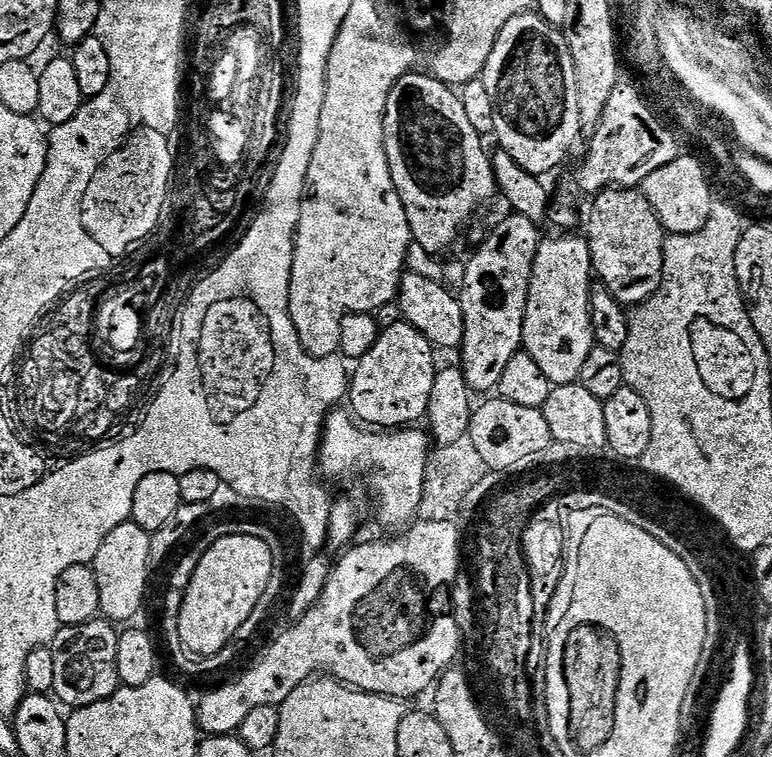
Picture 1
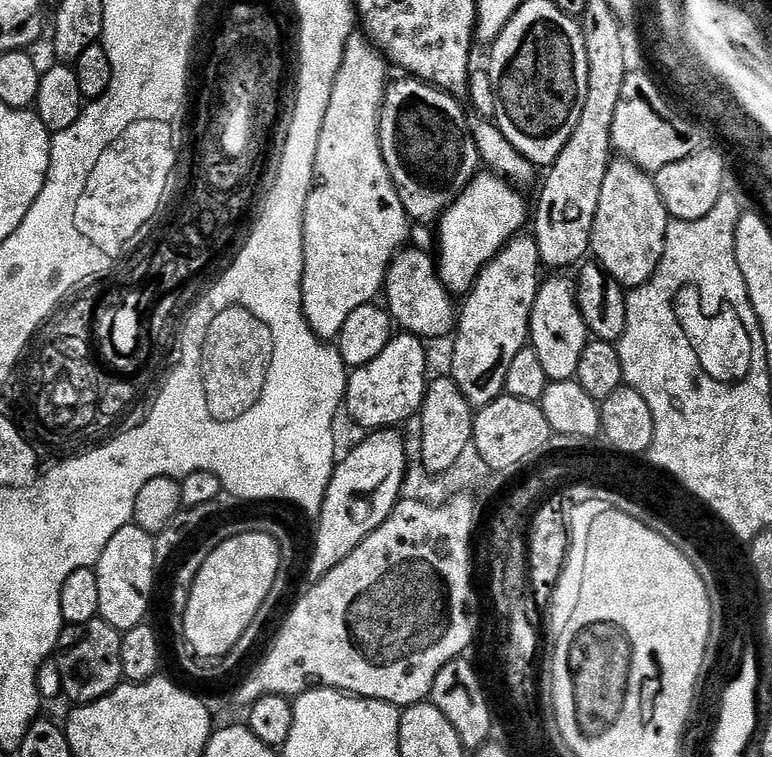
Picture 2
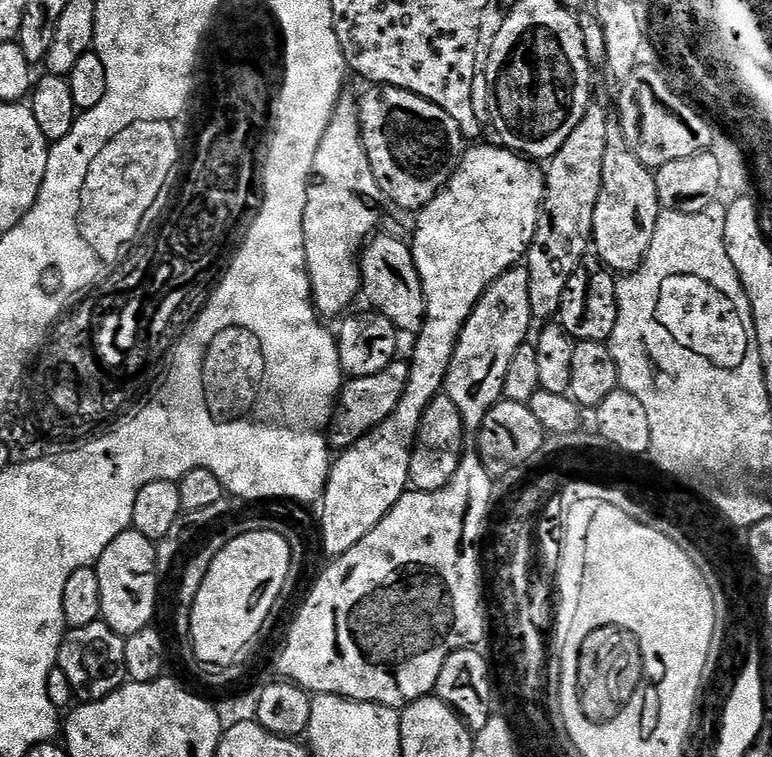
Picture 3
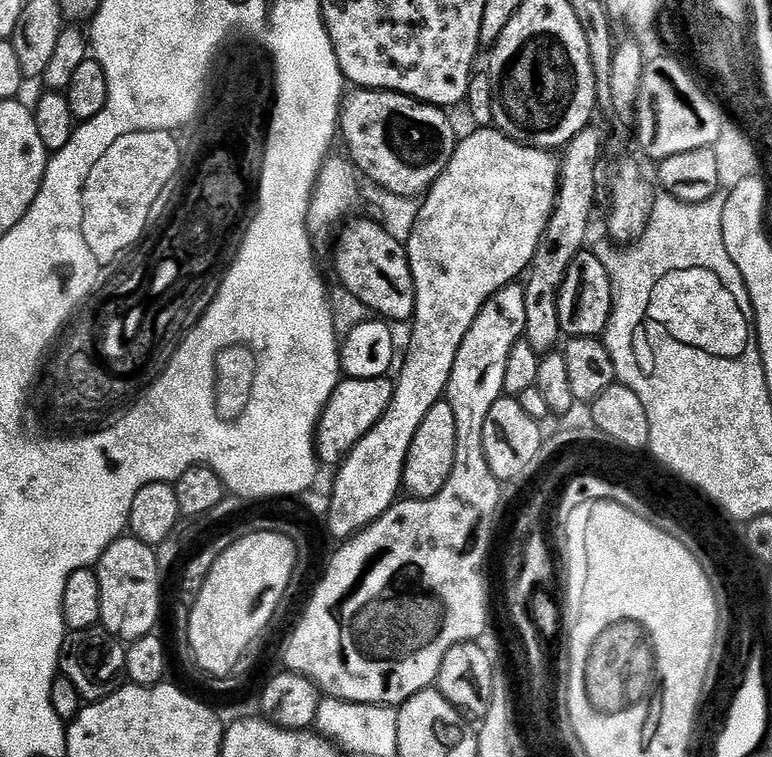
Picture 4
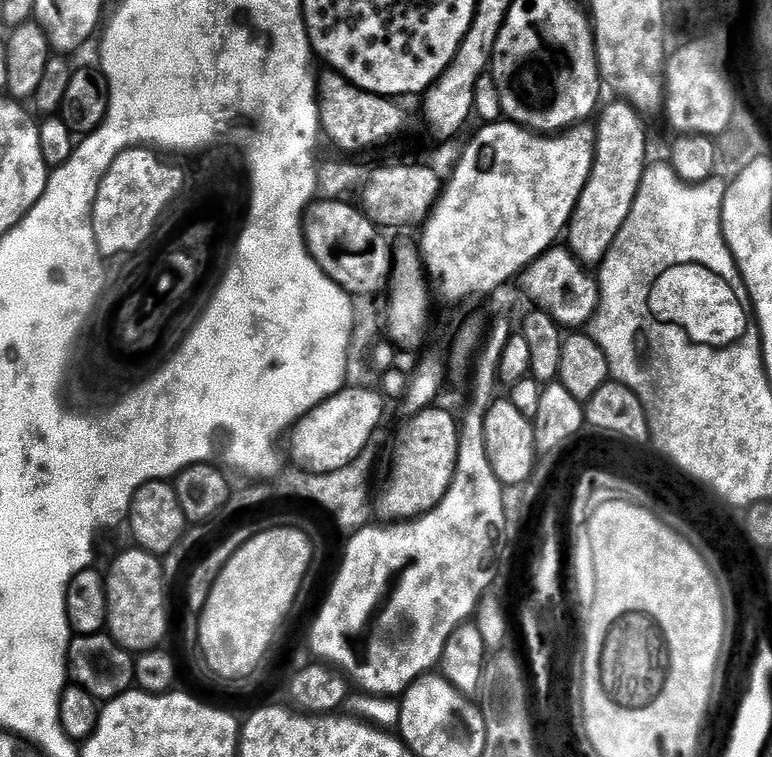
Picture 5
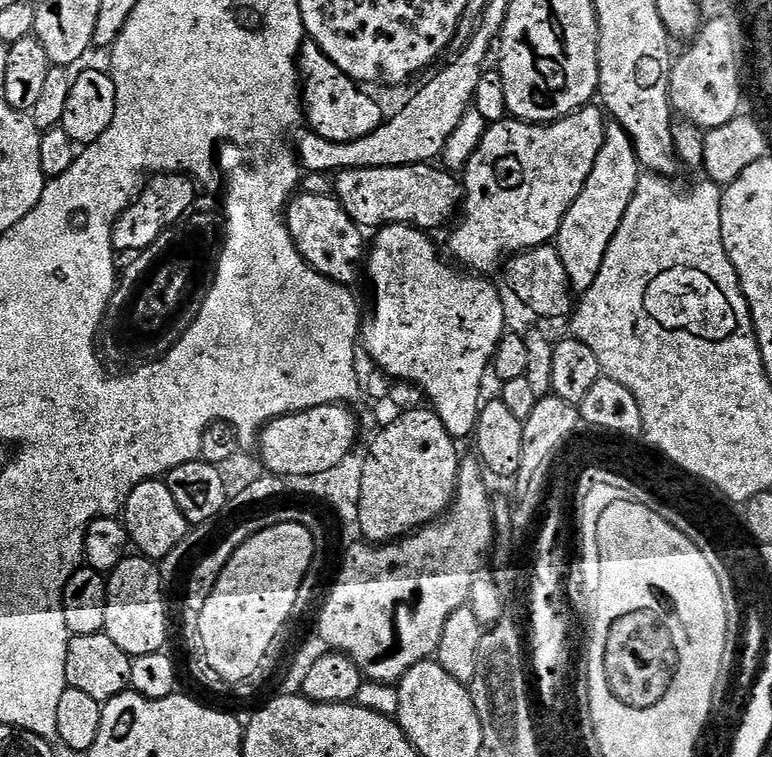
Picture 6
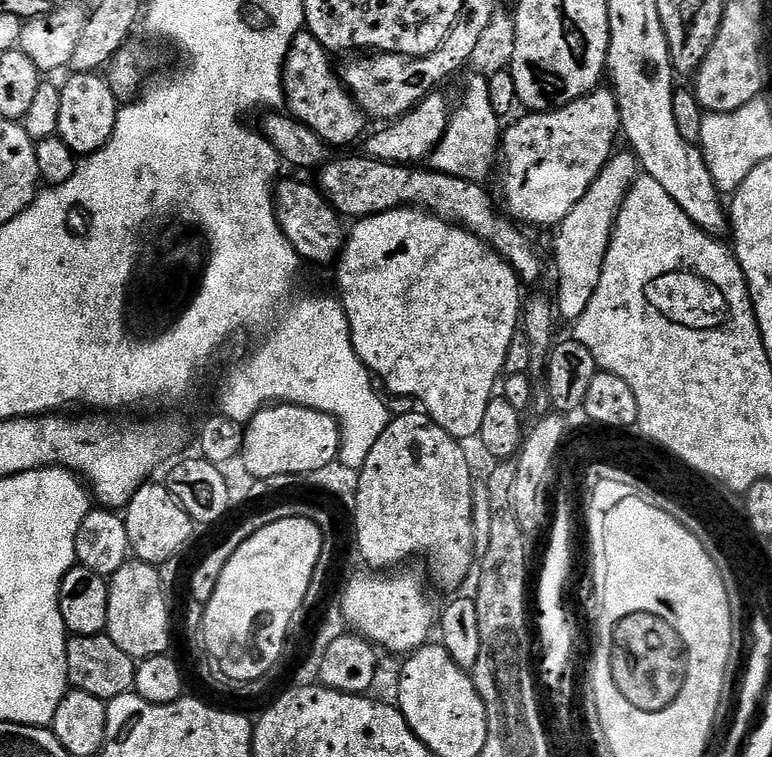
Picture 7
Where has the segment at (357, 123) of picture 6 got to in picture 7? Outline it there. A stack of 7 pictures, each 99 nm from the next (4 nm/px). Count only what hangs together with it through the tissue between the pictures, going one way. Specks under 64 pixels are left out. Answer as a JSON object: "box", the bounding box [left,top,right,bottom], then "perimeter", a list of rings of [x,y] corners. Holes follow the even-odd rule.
{"box":[284,31,366,150],"perimeter":[[[300,31],[284,63],[284,104],[293,120],[314,130],[314,134],[318,134],[318,138],[322,138],[329,149],[336,150],[354,143],[360,135],[365,135],[366,117],[338,72],[336,76],[331,59],[333,57],[328,49],[322,46],[322,42],[318,42],[318,38],[314,38],[312,32]]]}

